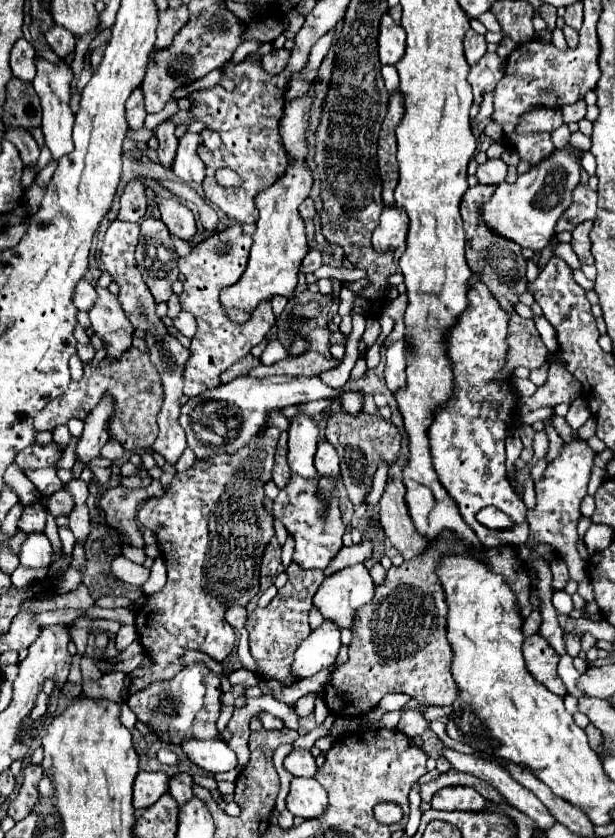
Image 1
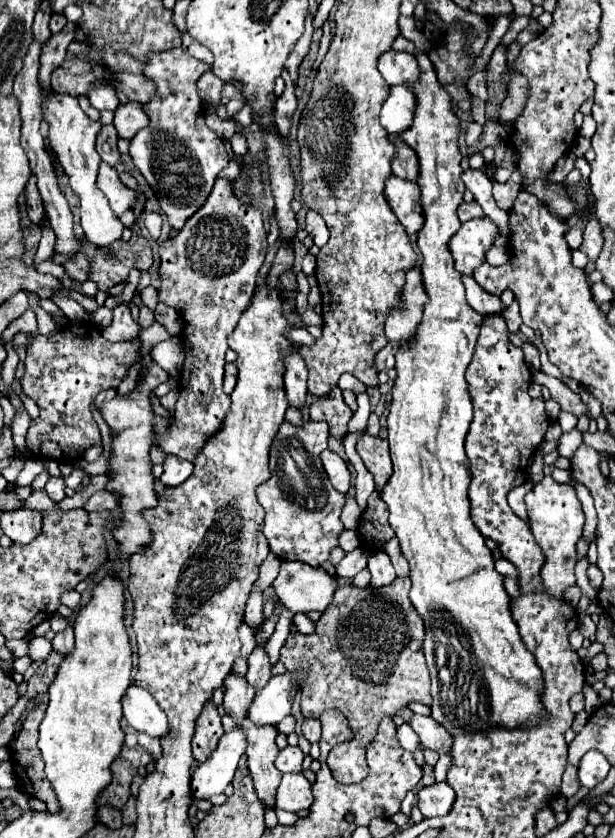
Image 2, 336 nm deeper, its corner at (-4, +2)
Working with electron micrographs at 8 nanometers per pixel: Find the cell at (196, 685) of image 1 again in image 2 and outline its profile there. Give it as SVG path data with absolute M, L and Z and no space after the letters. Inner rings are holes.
M209 700L200 714L192 740L192 752L197 762L207 760L207 756L215 750L215 744L224 734L221 716L217 714L217 708Z

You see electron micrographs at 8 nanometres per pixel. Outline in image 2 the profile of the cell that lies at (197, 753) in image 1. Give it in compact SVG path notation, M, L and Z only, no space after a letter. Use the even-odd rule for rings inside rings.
M131 684L123 696L123 716L137 732L155 738L163 738L171 730L167 724L167 714L159 708L155 698L135 684Z

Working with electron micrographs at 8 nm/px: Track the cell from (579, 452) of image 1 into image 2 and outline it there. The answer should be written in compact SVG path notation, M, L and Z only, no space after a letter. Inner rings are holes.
M545 476L531 488L531 492L525 496L525 504L531 522L531 532L545 558L545 564L541 568L545 592L555 600L563 600L563 592L575 586L575 574L573 574L577 562L575 544L583 534L585 512L575 494L575 488L571 484L559 484L551 476Z

